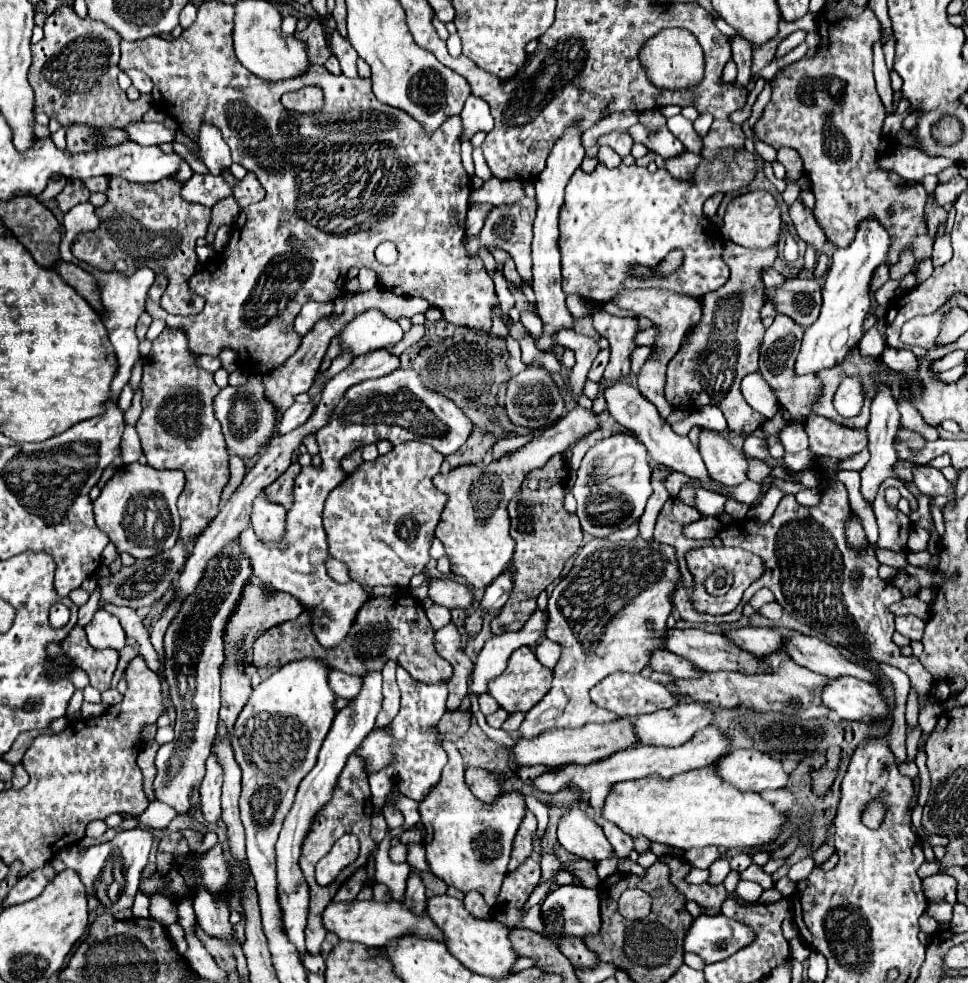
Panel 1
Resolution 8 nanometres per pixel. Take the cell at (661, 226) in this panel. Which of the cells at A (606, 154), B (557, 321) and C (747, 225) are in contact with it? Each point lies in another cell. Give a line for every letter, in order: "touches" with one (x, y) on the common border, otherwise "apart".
A: touches (610, 167)
B: touches (559, 230)
C: touches (721, 234)

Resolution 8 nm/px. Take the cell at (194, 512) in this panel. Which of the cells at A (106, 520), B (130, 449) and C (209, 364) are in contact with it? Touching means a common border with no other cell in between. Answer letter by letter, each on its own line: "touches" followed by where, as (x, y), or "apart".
A: touches (179, 494)
B: touches (139, 440)
C: touches (201, 367)

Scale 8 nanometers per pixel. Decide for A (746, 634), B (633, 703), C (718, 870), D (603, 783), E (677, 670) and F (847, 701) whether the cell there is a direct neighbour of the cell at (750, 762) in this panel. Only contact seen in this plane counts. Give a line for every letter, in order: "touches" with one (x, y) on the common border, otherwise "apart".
A: apart
B: apart
C: apart
D: touches (720, 757)
E: apart
F: apart

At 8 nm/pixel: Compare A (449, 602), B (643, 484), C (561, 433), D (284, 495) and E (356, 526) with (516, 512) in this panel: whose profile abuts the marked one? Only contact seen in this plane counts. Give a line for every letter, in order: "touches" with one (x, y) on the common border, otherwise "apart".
A: apart
B: touches (579, 522)
C: touches (519, 494)
D: apart
E: apart

